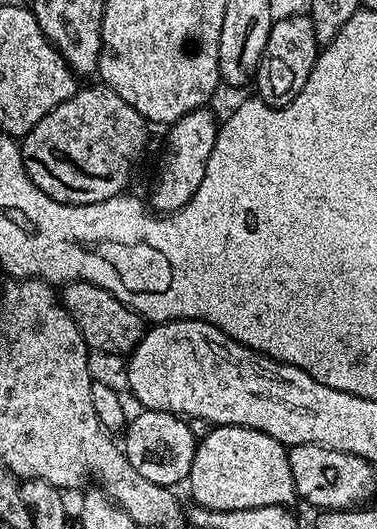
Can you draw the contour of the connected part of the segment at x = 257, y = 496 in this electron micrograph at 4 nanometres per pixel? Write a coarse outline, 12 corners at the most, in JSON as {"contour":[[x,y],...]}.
{"contour":[[211,427],[195,443],[193,503],[293,505],[287,445]]}

